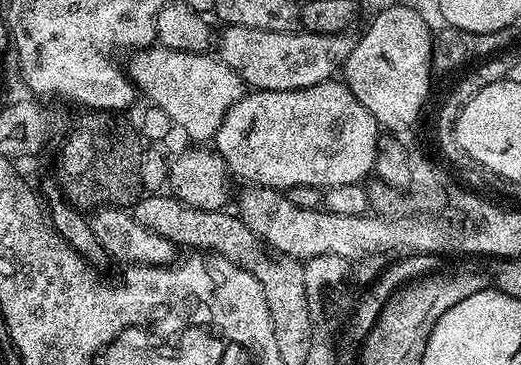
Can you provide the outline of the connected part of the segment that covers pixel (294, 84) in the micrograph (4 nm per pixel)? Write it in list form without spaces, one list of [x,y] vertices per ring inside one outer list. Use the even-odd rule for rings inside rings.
[[[231,25],[223,29],[218,35],[218,58],[257,91],[297,91],[329,82],[335,76],[332,74],[343,68],[356,44],[356,39],[348,33],[319,35],[303,29],[274,33]]]

